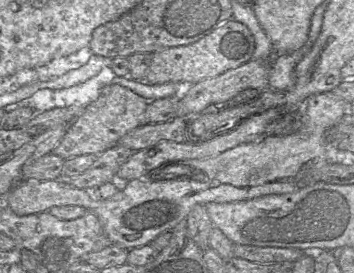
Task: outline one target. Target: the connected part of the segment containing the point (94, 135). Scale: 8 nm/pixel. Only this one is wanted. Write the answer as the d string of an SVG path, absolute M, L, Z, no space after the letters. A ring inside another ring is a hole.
M118 84L105 86L99 97L87 105L81 115L69 124L64 137L52 153L64 160L86 154L101 154L115 146L129 131L144 124L147 105L147 100L128 88Z

